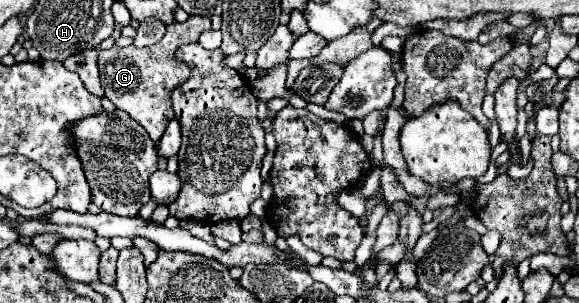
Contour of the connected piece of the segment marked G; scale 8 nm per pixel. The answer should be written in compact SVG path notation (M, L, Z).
M190 16L186 22L168 24L166 36L152 46L146 46L146 48L114 46L110 50L100 50L100 54L98 54L100 78L102 78L102 88L106 92L106 98L110 98L118 110L124 110L140 126L144 126L156 144L160 142L160 136L164 134L166 124L172 120L170 94L174 88L178 88L182 82L186 82L188 74L190 74L188 66L178 62L174 54L180 46L198 42L198 36L206 30L210 30L210 18Z

